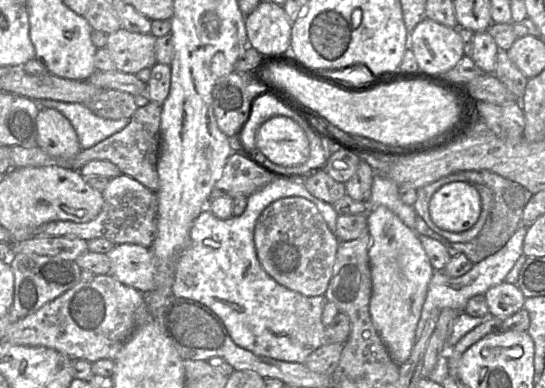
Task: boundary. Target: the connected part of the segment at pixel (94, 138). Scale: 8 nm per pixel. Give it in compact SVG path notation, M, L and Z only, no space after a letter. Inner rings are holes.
M50 99L35 100L38 105L63 114L75 129L81 149L89 149L124 129L131 118L109 120L95 115L83 103L66 103Z

